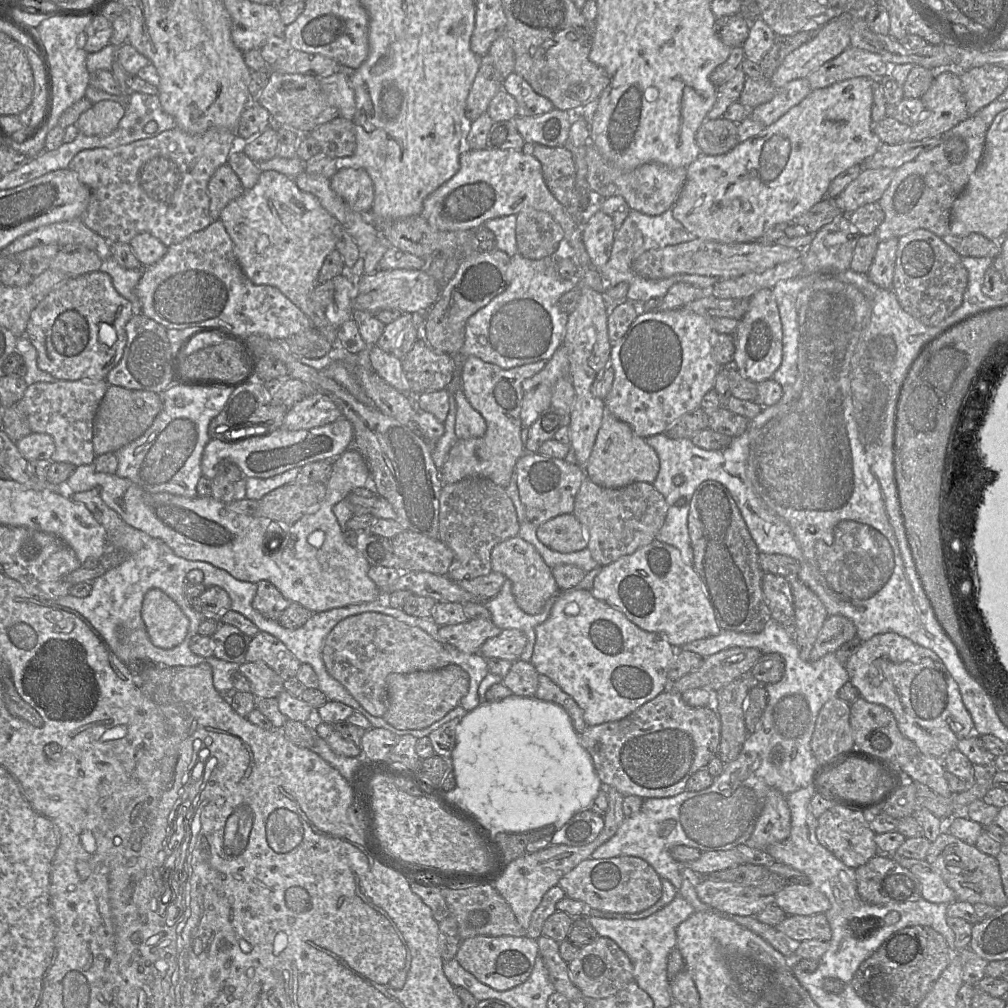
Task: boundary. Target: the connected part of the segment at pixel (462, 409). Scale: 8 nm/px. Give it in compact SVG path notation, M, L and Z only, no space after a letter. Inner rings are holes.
M460 377L460 385L453 391L456 402L455 435L457 439L470 439L482 437L487 429L484 418L472 408L466 399Z

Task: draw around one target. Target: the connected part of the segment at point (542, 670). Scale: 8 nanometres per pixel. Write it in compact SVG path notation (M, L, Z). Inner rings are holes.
M574 588L558 592L555 595L555 603L548 618L536 627L535 632L536 641L530 663L535 667L539 674L549 677L562 689L562 691L572 697L572 699L582 710L584 721L588 727L600 725L606 722L618 721L629 716L643 704L652 700L663 691L667 690L670 685L667 673L673 663L677 649L674 648L667 641L667 639L663 639L661 634L651 633L640 629L638 626L632 623L620 610L607 604L606 602L596 599L592 595L591 590Z

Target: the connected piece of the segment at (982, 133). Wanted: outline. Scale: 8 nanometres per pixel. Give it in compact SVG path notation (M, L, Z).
M979 115L969 116L943 133L939 145L895 170L890 185L879 200L885 214L884 221L875 231L880 241L900 238L916 229L927 229L944 240L961 257L998 258L1000 241L988 239L979 233L956 236L950 229L952 205L979 166L988 129L989 126Z

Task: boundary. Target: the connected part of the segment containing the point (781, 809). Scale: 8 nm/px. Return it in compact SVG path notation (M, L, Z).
M770 789L762 814L745 844L765 850L768 846L788 838L790 830L791 813L786 796L776 789Z

